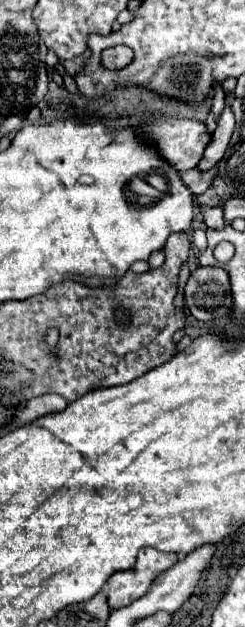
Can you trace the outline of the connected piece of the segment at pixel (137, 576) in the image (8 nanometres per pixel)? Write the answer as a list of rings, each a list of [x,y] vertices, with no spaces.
[[[153,548],[139,550],[139,556],[137,556],[137,562],[133,568],[115,572],[107,580],[109,606],[113,610],[123,608],[123,606],[135,602],[137,598],[141,598],[149,590],[151,582],[163,570],[171,568],[177,560],[179,560],[177,554],[167,554],[167,552],[159,552]]]

